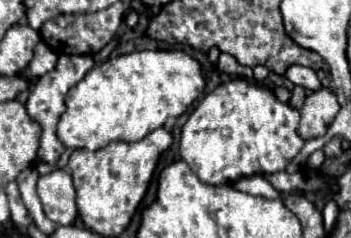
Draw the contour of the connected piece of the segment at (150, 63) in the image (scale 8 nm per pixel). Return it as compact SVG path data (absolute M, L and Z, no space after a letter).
M141 50L121 54L95 66L87 76L75 84L65 98L65 114L57 124L59 140L69 148L101 150L111 142L137 142L149 132L167 124L169 118L179 118L187 108L205 92L205 78L199 60L185 54L183 50Z

